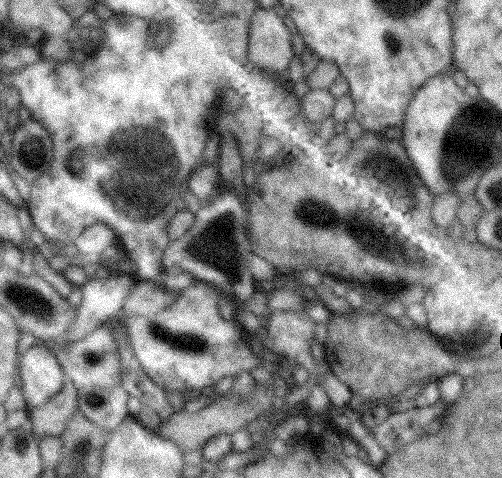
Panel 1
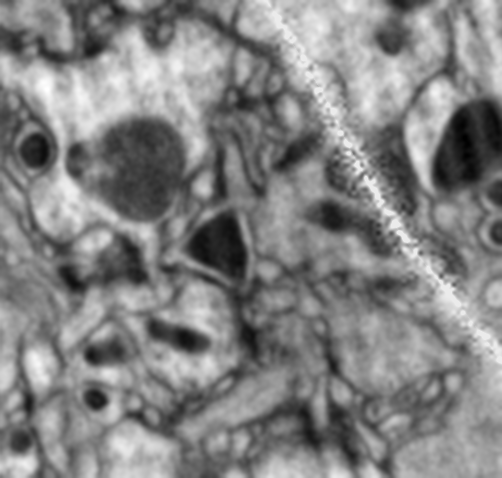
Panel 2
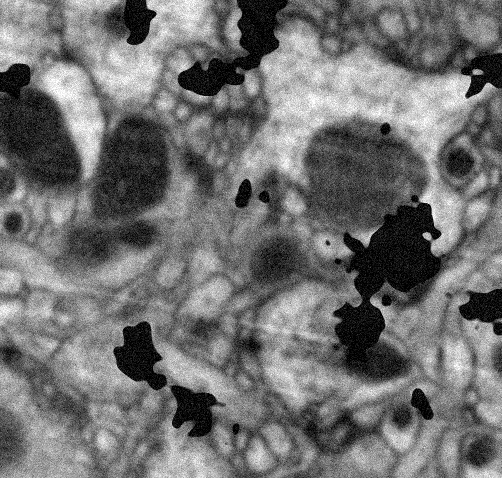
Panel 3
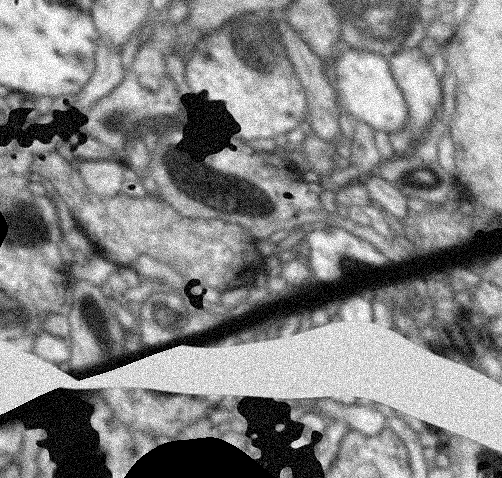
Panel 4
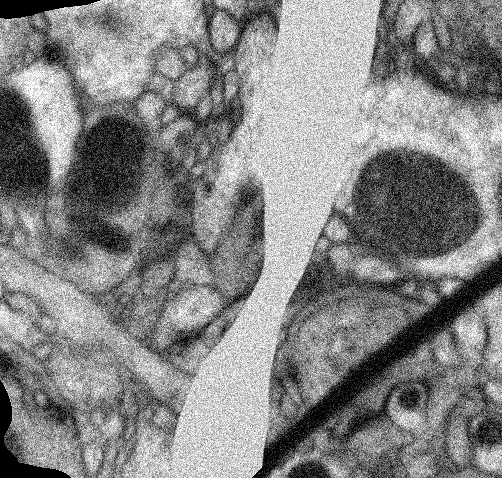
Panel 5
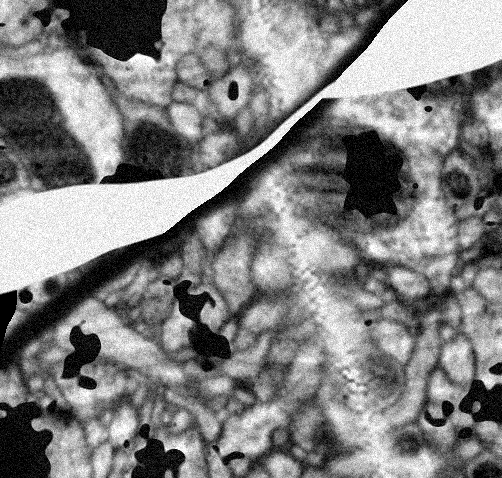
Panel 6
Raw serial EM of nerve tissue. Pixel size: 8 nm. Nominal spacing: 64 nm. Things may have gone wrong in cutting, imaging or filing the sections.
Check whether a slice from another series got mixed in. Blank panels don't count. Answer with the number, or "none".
4

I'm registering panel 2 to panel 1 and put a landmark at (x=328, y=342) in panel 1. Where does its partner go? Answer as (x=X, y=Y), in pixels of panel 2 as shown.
(x=331, y=341)

